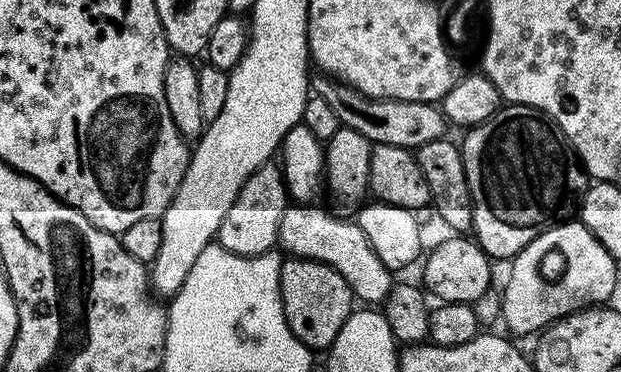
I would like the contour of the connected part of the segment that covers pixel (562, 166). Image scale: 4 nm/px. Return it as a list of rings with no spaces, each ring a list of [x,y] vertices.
[[[509,105],[497,109],[496,114],[490,119],[486,119],[480,125],[473,125],[467,130],[468,138],[462,141],[462,152],[464,154],[464,162],[466,163],[466,179],[470,187],[470,195],[472,196],[472,228],[474,240],[477,245],[483,247],[489,258],[497,259],[496,257],[505,257],[511,259],[518,256],[527,244],[530,244],[535,237],[542,235],[544,232],[557,226],[561,222],[569,220],[577,212],[578,202],[584,195],[585,189],[590,184],[590,178],[580,163],[579,157],[576,155],[576,150],[572,148],[572,144],[568,142],[568,137],[561,131],[559,125],[552,120],[548,114],[543,113],[541,109],[535,109],[529,105]]]

